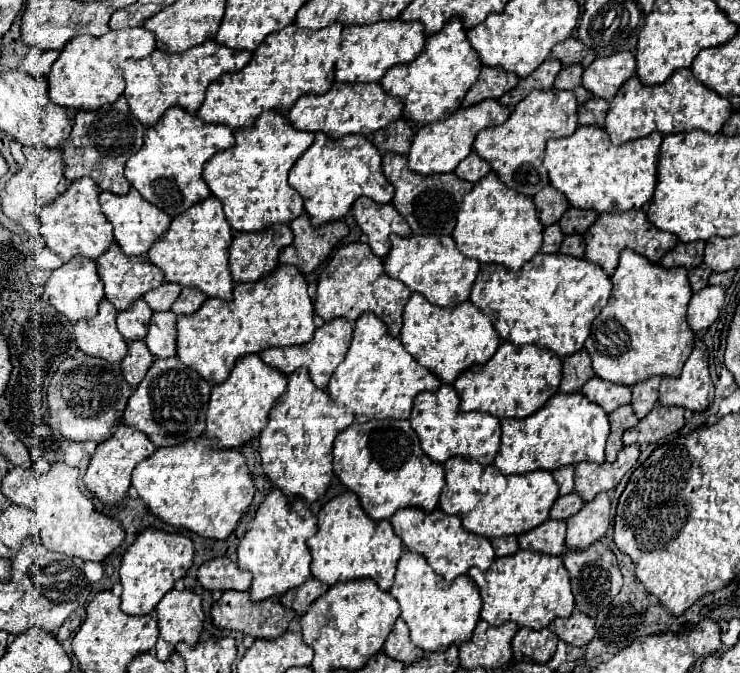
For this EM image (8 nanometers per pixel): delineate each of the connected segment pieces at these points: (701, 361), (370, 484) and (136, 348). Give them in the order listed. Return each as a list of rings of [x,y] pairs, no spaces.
[[[695,338],[695,348],[685,362],[681,376],[663,378],[659,388],[659,404],[683,406],[687,410],[705,410],[715,396],[715,386],[709,376],[707,348],[701,338]]]
[[[409,420],[355,422],[339,432],[333,444],[333,472],[341,484],[359,496],[363,510],[373,520],[391,518],[395,510],[405,506],[431,512],[437,508],[445,486],[443,466],[425,456]]]
[[[131,340],[131,342],[127,342],[127,346],[129,346],[129,352],[123,358],[121,368],[123,368],[125,380],[131,384],[131,388],[135,388],[141,382],[141,378],[147,374],[155,356],[151,356],[151,352],[143,340]]]

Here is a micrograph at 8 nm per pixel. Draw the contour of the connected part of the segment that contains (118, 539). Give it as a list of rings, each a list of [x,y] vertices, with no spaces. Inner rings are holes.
[[[53,462],[49,472],[33,474],[25,468],[11,468],[3,478],[1,492],[7,500],[19,506],[31,508],[39,518],[39,536],[45,548],[53,552],[67,552],[67,556],[79,556],[83,560],[101,562],[109,556],[125,538],[121,522],[117,518],[101,514],[89,496],[77,486],[79,470],[65,462]]]

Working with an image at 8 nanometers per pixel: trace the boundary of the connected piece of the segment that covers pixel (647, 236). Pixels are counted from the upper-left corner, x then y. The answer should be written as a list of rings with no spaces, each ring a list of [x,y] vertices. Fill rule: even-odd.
[[[627,210],[627,212],[617,212],[617,214],[599,214],[595,224],[591,224],[591,228],[583,234],[583,238],[587,242],[585,258],[589,262],[595,262],[597,266],[601,266],[609,276],[615,270],[615,266],[619,262],[619,252],[623,248],[631,248],[637,254],[649,258],[651,262],[659,262],[663,258],[663,254],[669,252],[677,244],[677,236],[671,236],[671,232],[663,232],[663,230],[651,226],[649,220],[647,220],[647,214],[643,210]]]

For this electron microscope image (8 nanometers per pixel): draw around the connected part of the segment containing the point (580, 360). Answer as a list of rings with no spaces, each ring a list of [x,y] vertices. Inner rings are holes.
[[[579,350],[567,358],[563,358],[563,378],[561,378],[561,386],[559,392],[565,394],[573,394],[579,392],[581,386],[593,376],[593,368],[591,368],[591,358],[587,354],[587,350]]]

